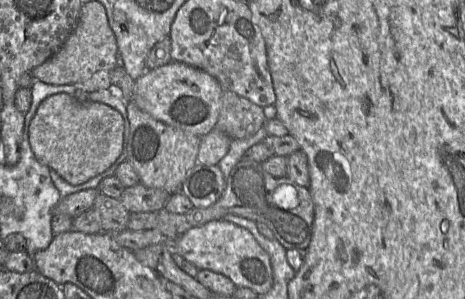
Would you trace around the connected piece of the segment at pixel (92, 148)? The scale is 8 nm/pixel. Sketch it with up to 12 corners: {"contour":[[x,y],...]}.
{"contour":[[67,93],[28,128],[36,159],[72,185],[122,152],[118,110]]}

